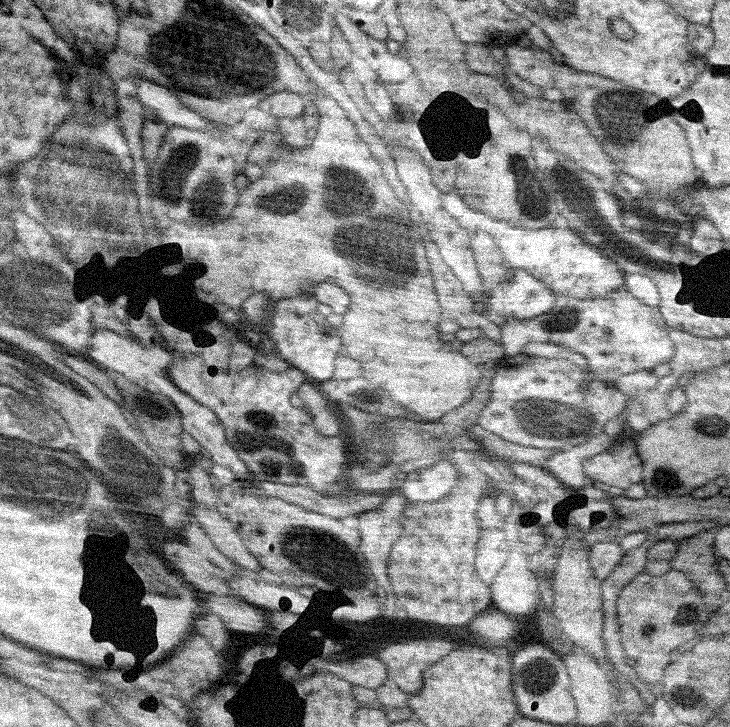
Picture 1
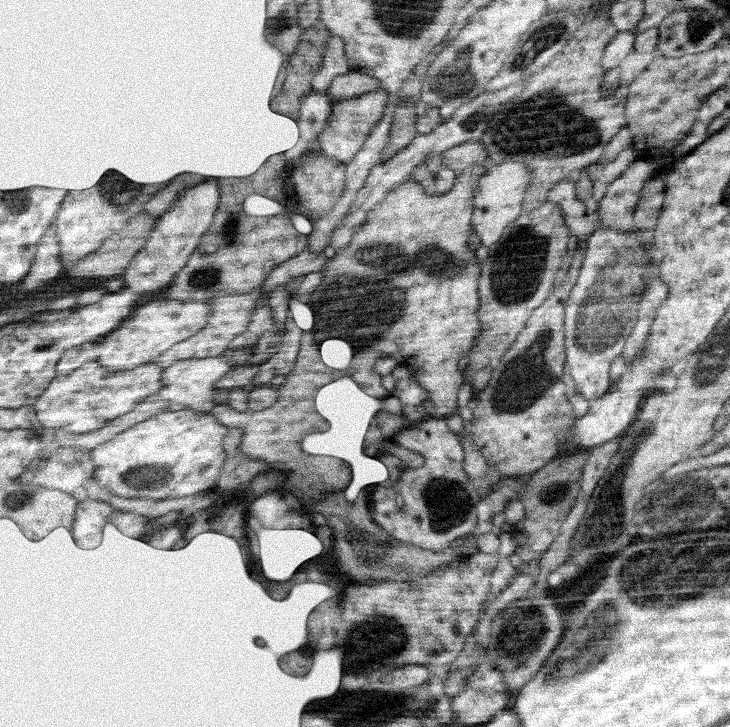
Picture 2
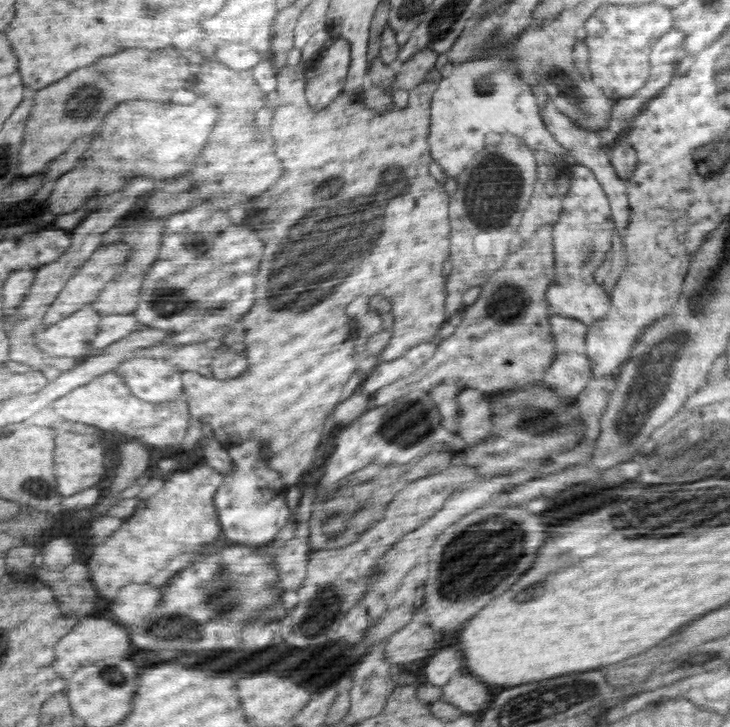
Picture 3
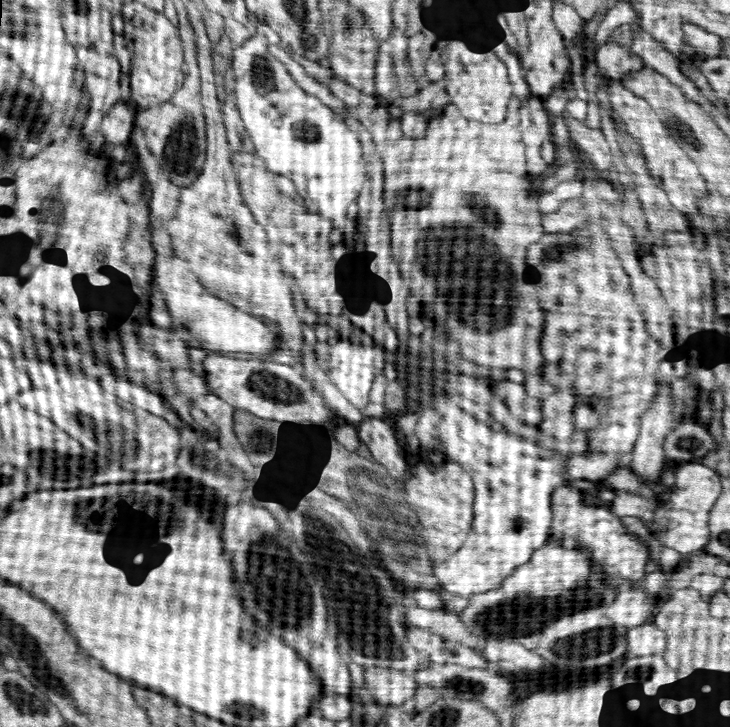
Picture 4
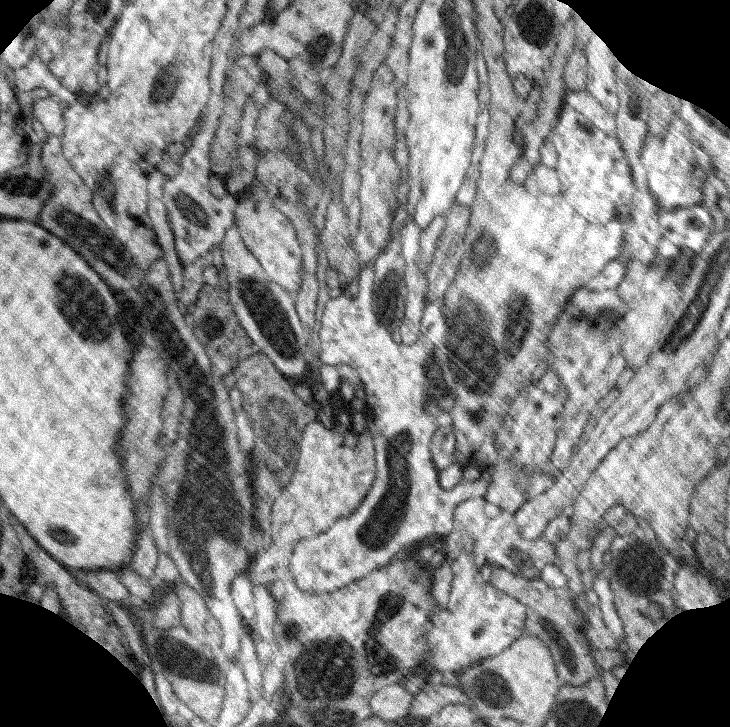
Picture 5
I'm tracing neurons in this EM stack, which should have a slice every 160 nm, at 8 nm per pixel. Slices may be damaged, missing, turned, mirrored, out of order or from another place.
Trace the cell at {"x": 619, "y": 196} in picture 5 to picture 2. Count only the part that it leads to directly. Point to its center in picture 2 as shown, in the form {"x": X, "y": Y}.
{"x": 347, "y": 127}

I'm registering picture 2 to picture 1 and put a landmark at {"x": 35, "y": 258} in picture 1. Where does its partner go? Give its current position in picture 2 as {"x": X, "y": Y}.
{"x": 667, "y": 332}

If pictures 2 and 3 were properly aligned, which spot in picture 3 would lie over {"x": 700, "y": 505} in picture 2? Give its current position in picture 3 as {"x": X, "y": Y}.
{"x": 721, "y": 456}

